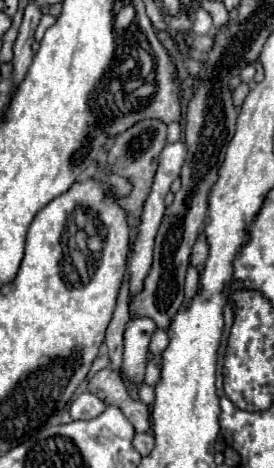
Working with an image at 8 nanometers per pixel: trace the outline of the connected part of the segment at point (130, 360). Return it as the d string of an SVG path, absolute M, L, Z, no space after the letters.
M130 320L124 332L122 370L134 384L140 384L144 380L146 352L154 330L156 330L156 324L152 324L152 320Z

